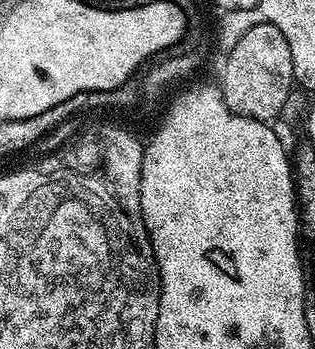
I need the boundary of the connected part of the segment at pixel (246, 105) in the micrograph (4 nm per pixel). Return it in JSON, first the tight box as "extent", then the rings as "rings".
{"extent":[217,24,296,122],"rings":[[[258,24],[242,36],[241,42],[226,53],[223,73],[217,87],[231,112],[254,120],[270,122],[283,116],[283,107],[296,83],[293,54],[289,54],[289,42],[281,30],[272,24]]]}

